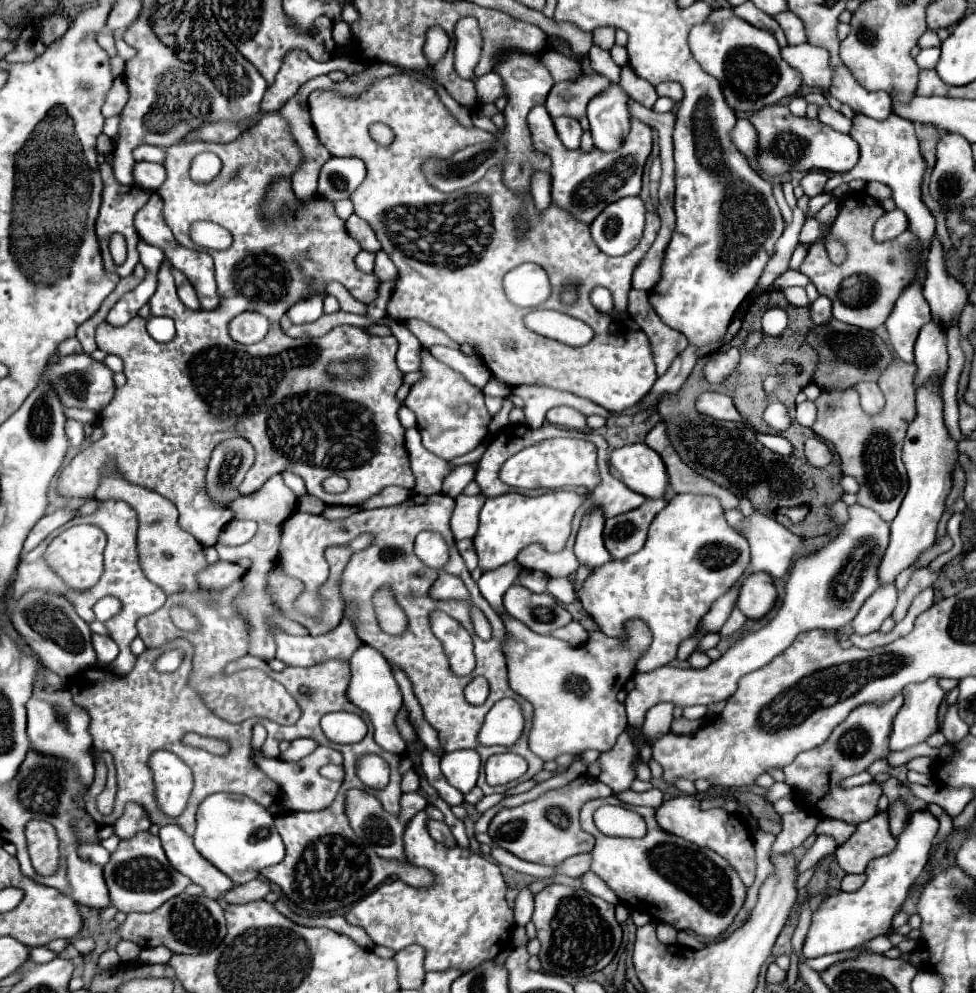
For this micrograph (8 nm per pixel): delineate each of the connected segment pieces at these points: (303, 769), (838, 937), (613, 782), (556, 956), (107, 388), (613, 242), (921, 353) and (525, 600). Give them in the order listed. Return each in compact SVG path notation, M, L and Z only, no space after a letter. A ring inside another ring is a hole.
M318 747L312 755L296 761L296 763L288 763L288 761L278 759L278 779L272 779L272 781L278 781L280 789L288 795L288 801L284 803L286 809L292 809L292 811L322 811L334 801L334 797L340 789L340 783L330 781L330 779L320 775L320 767L328 765L328 763L336 763L336 765L342 763L342 755L332 747Z
M898 797L888 807L888 821L890 831L894 837L900 833L898 847L878 859L872 859L866 868L867 879L864 885L854 892L839 891L830 897L826 897L820 907L812 913L812 925L808 929L806 941L804 941L802 955L804 957L822 957L830 953L850 951L860 945L866 945L870 939L878 935L892 933L892 919L902 909L910 886L922 873L924 865L928 863L928 851L932 845L932 839L938 833L938 819L930 811L916 811L912 815L910 807L902 797ZM912 815L912 819L910 819ZM910 821L910 825L908 825ZM834 903L834 905L832 905Z
M624 731L618 737L612 751L600 755L598 761L602 763L602 773L598 779L606 783L614 793L630 789L630 783L634 781L632 763L636 761L636 757L638 757L638 747L632 745L628 733Z
M548 885L534 897L536 909L532 923L536 925L540 947L540 963L546 973L562 977L588 977L604 969L616 955L622 941L622 927L614 917L614 905L568 885Z
M86 353L66 355L58 363L50 365L42 371L42 379L52 383L54 391L60 395L60 399L66 407L82 407L82 409L90 409L94 413L100 413L114 397L116 387L114 387L112 377L114 377L114 373L102 361L94 361Z
M624 197L624 199L610 203L590 225L592 239L598 245L598 249L606 255L624 255L630 249L634 249L638 245L638 241L642 239L644 213L646 213L646 209L644 209L644 203L640 197Z
M934 319L920 329L916 341L916 387L924 385L930 375L944 375L948 369L948 353L946 353L946 333L934 325Z
M512 585L504 595L506 611L536 633L544 633L544 623L572 621L572 615L550 593L532 593L522 585Z

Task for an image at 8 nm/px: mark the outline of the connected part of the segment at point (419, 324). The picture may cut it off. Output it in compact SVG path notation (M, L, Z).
M410 319L410 321L404 323L404 327L406 327L408 331L412 331L412 333L420 339L420 343L422 343L426 349L432 347L432 345L446 345L446 347L454 347L454 349L460 347L460 345L458 345L456 341L452 341L446 333L442 333L440 329L428 325L426 321Z

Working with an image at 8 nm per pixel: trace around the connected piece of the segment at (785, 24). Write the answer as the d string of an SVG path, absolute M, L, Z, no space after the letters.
M786 11L786 13L778 13L778 17L774 17L774 19L784 29L784 35L786 35L790 45L800 45L806 41L806 31L804 31L804 25L802 25L798 15Z

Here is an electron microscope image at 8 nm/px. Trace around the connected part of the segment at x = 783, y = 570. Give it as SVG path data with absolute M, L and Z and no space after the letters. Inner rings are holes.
M754 513L750 519L744 519L740 523L740 531L742 535L748 539L750 543L750 551L752 551L752 563L750 563L750 569L754 573L762 571L762 573L768 573L772 575L772 579L782 579L788 571L790 571L790 563L792 559L802 551L804 547L804 539L790 533L784 525L780 525L778 521L770 519L768 515L764 513Z

